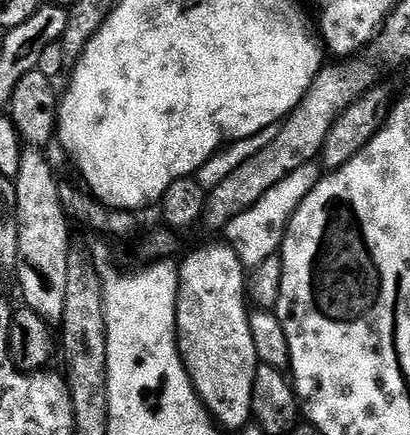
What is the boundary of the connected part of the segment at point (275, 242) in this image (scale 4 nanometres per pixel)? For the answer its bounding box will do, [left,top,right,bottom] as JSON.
[226,169,314,269]

